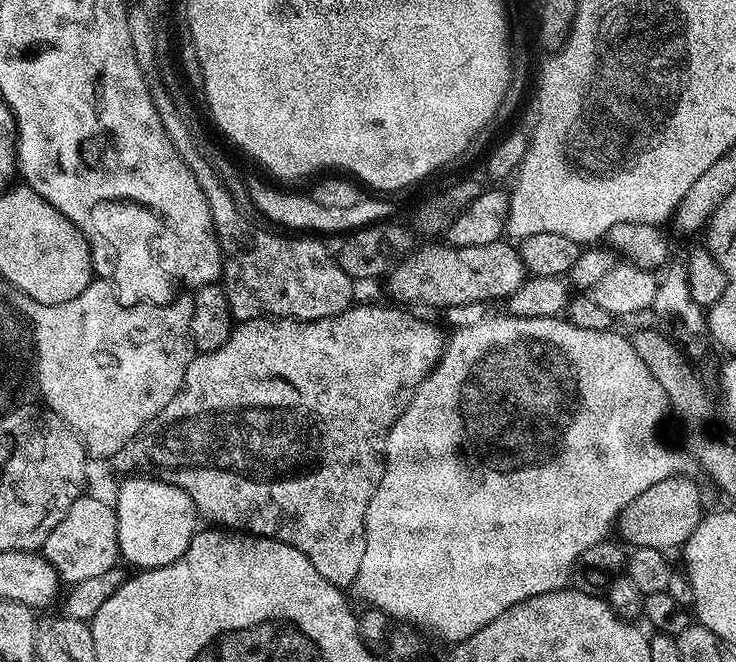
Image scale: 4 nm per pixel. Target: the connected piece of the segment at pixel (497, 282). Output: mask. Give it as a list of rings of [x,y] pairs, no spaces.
[[[501,238],[490,245],[461,248],[447,242],[428,242],[417,252],[409,251],[391,269],[392,292],[406,302],[420,302],[440,308],[513,296],[526,279],[526,269],[520,260],[517,245],[507,244],[506,241]]]

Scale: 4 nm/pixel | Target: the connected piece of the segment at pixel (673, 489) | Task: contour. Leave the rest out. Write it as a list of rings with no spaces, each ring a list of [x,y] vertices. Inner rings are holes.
[[[683,474],[670,478],[662,478],[662,482],[654,482],[650,490],[642,490],[630,506],[620,511],[618,532],[632,548],[649,548],[667,553],[668,548],[683,549],[690,534],[700,525],[700,488],[692,480],[687,480]]]

